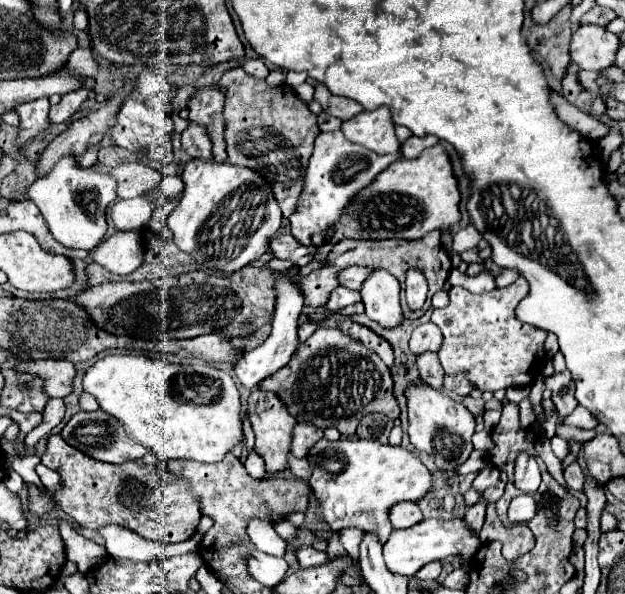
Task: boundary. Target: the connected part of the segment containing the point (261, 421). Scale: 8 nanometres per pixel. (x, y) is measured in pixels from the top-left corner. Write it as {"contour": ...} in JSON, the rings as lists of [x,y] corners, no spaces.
{"contour":[[[253,389],[249,399],[247,399],[247,415],[255,433],[255,451],[263,457],[267,473],[275,473],[287,467],[287,453],[289,453],[289,443],[291,443],[291,429],[295,427],[295,417],[289,413],[289,409],[279,401],[279,397],[271,391],[261,391]]]}

